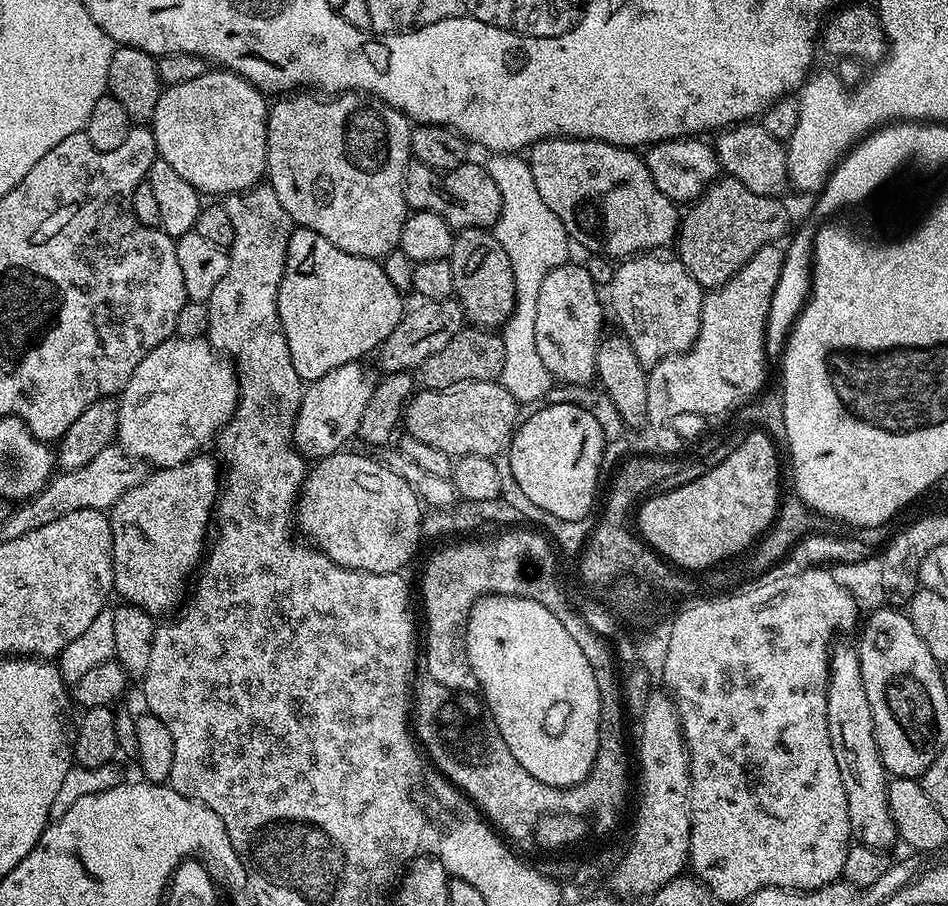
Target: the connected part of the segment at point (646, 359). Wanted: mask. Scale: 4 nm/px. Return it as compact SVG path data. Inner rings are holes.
M641 254L621 259L613 267L612 280L606 285L606 300L610 305L611 315L612 312L616 315L616 320L620 323L619 331L630 342L630 346L634 346L634 354L638 354L638 362L646 370L666 358L681 355L692 347L692 343L698 338L702 302L706 295L705 289L684 269L679 259L663 260L660 256L663 255Z

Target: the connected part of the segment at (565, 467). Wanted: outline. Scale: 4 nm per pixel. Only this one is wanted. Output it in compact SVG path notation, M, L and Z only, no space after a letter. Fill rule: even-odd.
M552 404L549 408L537 407L533 416L519 421L512 434L512 442L506 449L506 461L510 464L513 478L520 490L534 505L546 510L555 518L581 520L589 515L592 503L596 500L596 487L602 478L603 450L606 443L604 428L592 412L579 408L576 404Z

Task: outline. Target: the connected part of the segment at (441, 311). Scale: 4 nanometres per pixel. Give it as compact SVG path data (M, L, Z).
M459 299L425 300L417 305L417 308L409 307L405 311L398 326L394 326L392 333L380 343L378 357L385 373L419 369L420 364L430 358L430 354L438 354L438 350L442 350L442 346L446 346L446 342L450 342L450 338L454 338L454 334L465 327L466 317Z

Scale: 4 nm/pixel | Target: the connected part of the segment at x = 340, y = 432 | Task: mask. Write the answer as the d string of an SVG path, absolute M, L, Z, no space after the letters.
M346 362L346 366L338 366L322 374L322 378L311 381L305 387L296 424L292 428L292 443L301 456L315 462L347 449L351 445L348 443L357 439L362 414L366 406L370 406L374 387L374 379L364 366L360 362Z

